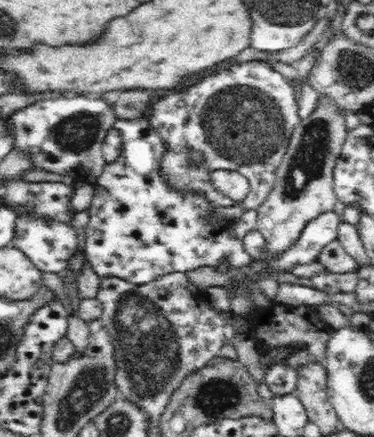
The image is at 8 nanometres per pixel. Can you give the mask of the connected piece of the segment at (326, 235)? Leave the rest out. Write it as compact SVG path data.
M333 211L310 220L295 245L283 252L279 261L271 261L269 267L273 271L290 272L295 265L318 262L317 255L331 241L337 240L340 225L341 219Z

